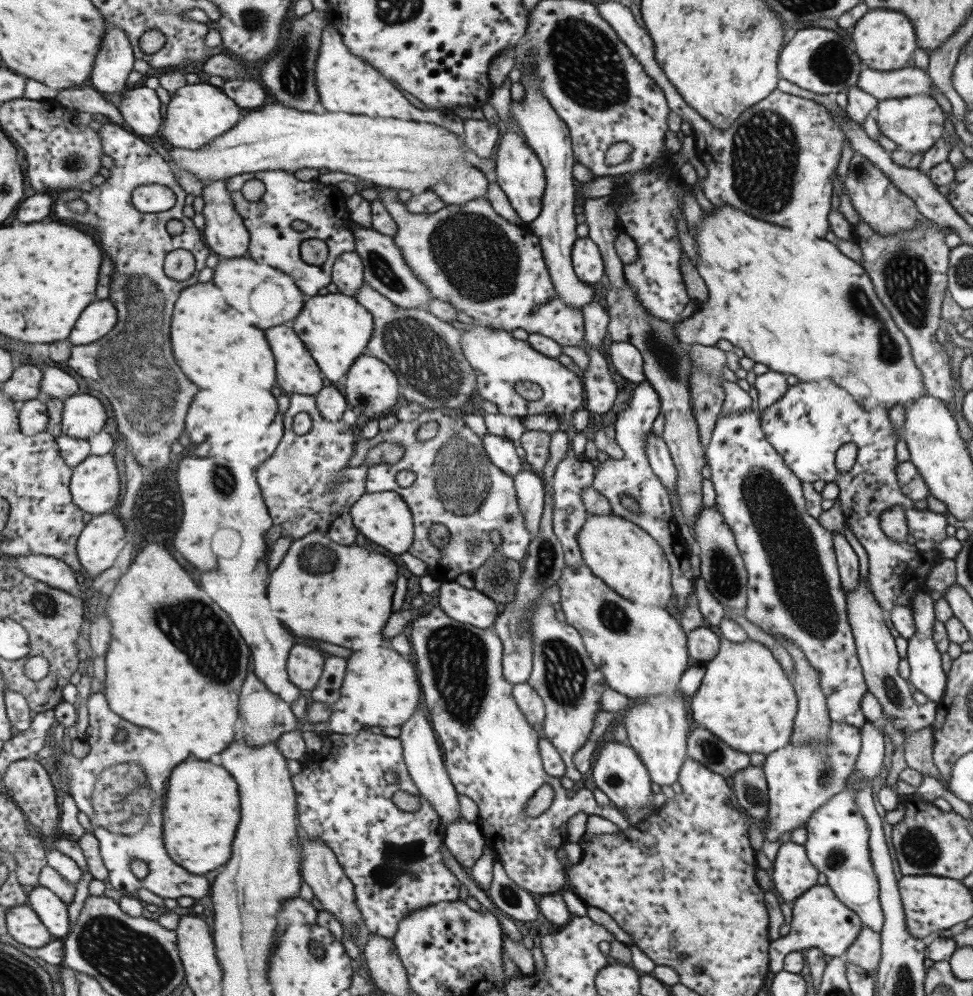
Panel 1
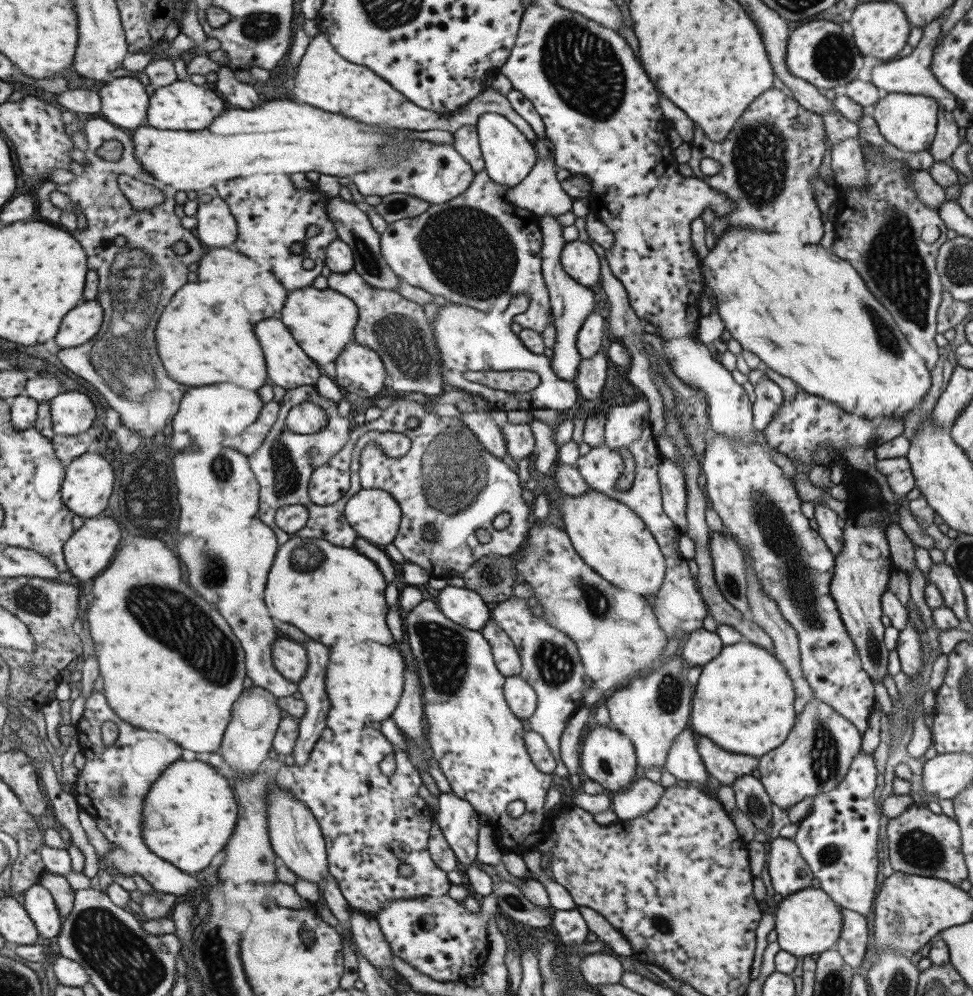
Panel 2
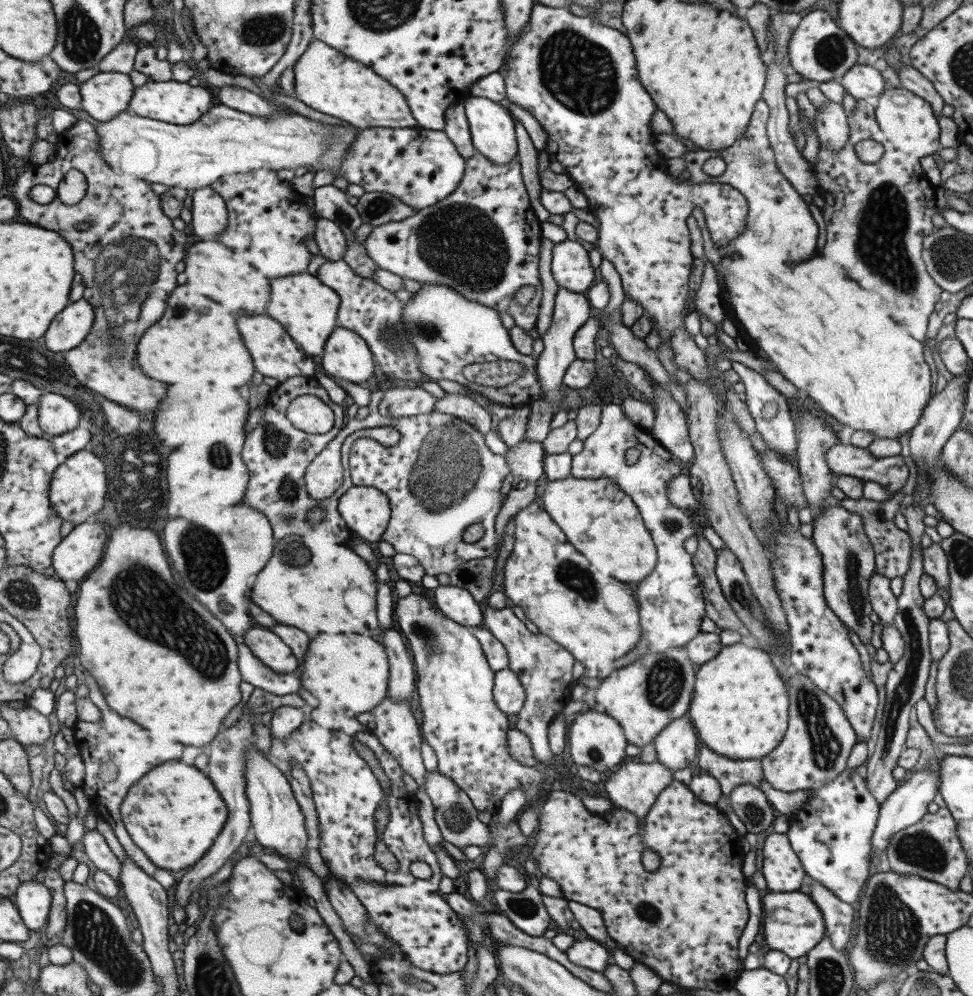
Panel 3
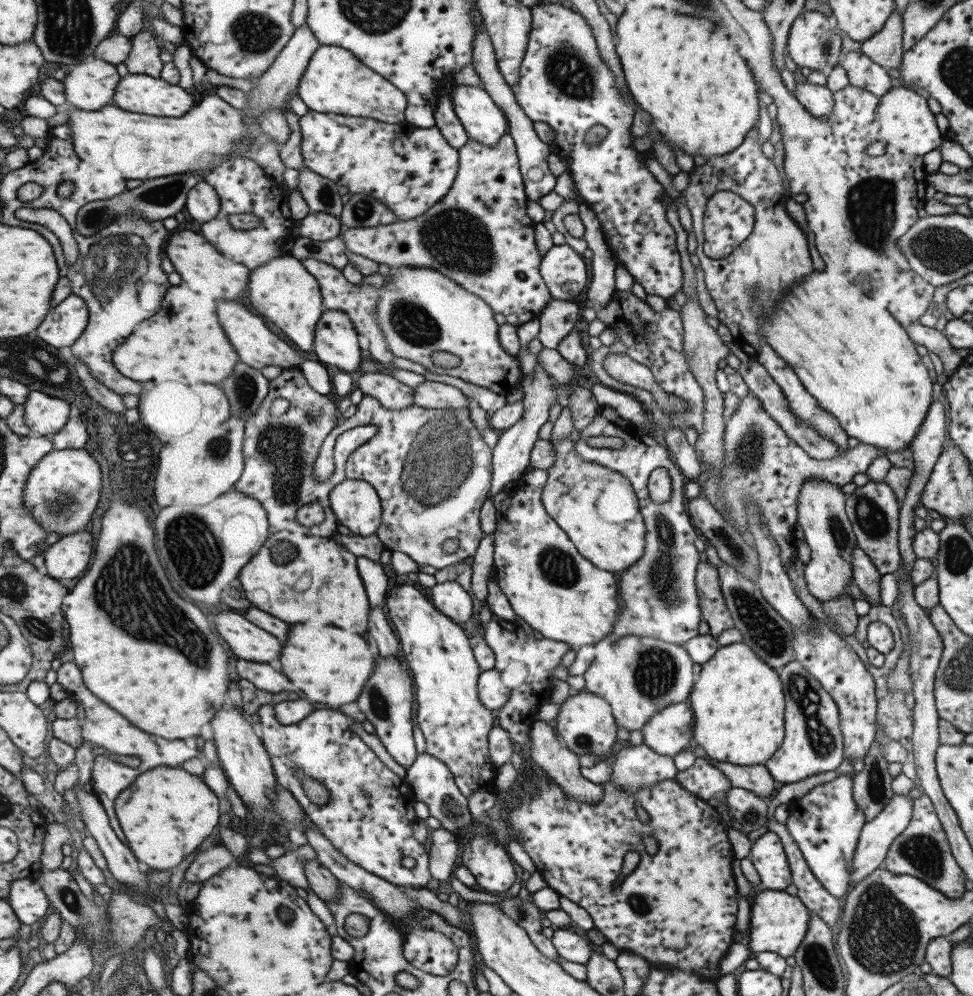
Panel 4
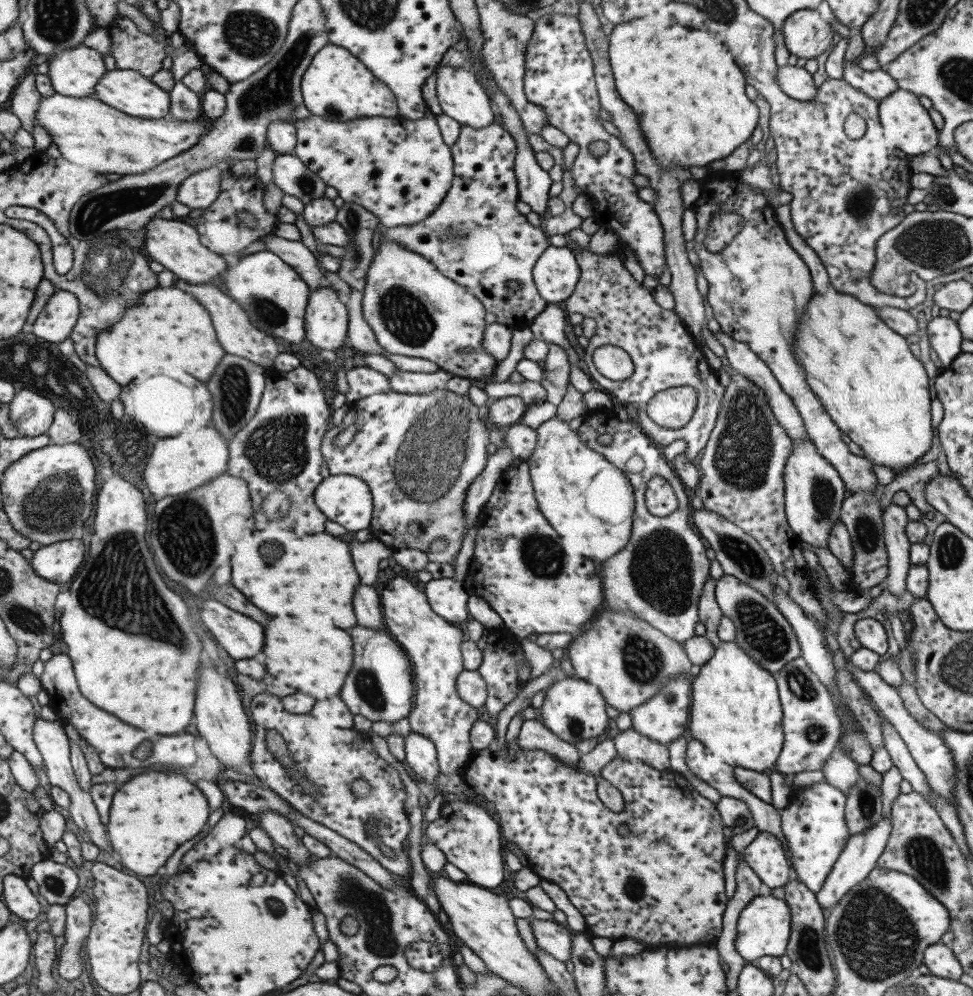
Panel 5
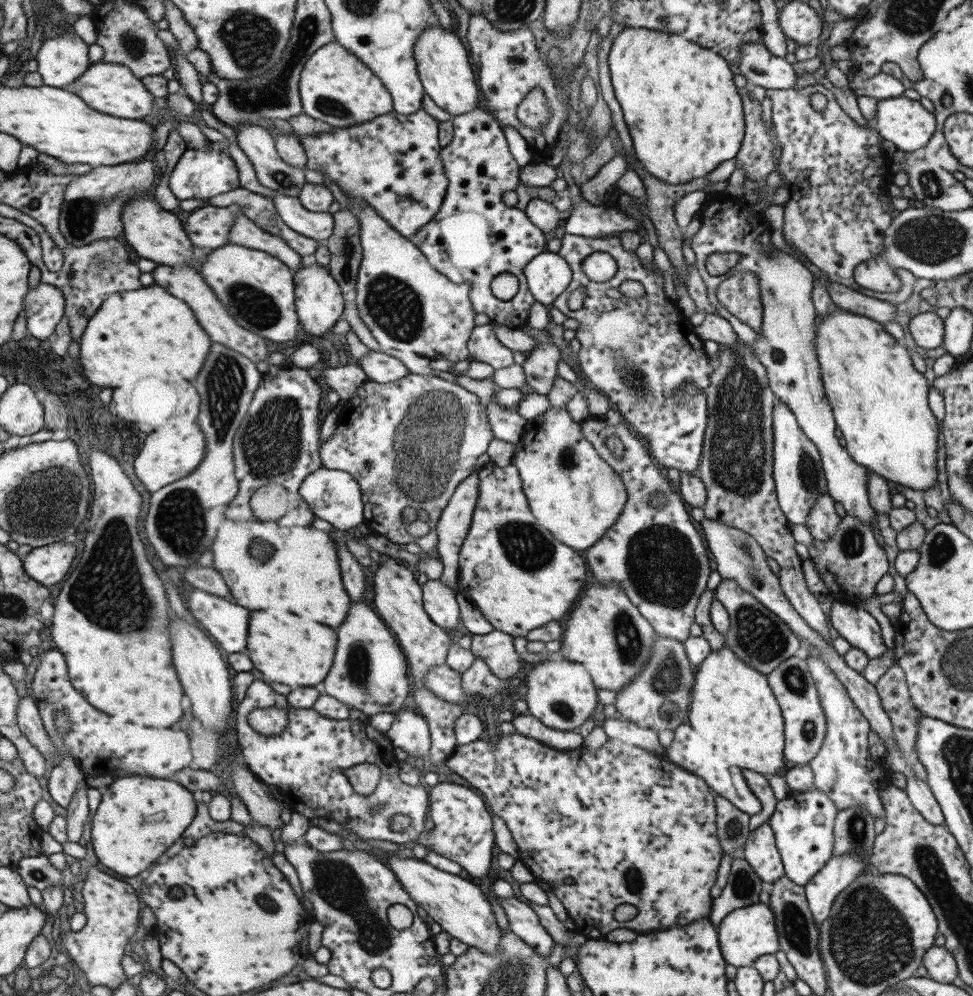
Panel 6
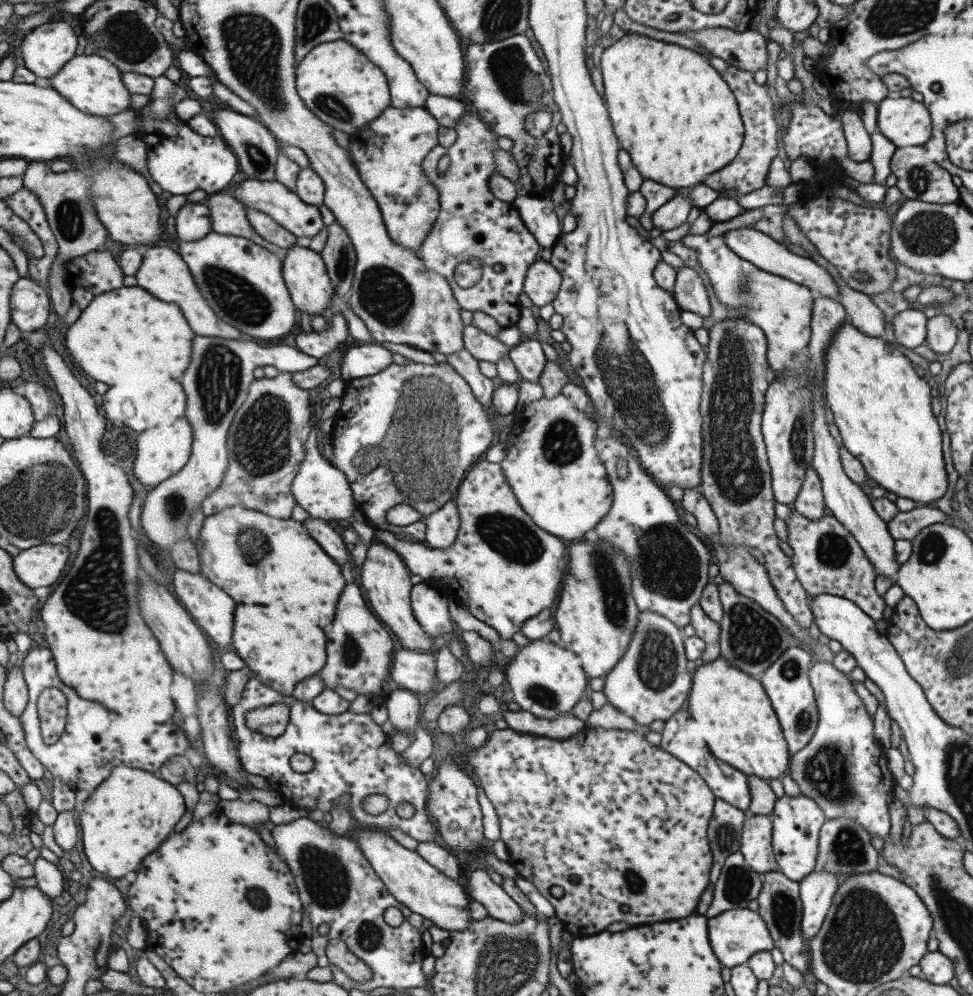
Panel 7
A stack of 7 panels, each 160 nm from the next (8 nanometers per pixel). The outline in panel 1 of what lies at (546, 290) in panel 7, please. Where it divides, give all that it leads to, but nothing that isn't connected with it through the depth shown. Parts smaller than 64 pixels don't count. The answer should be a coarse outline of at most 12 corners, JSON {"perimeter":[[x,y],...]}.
{"perimeter":[[589,237],[575,239],[570,261],[587,285],[603,276],[601,255]]}

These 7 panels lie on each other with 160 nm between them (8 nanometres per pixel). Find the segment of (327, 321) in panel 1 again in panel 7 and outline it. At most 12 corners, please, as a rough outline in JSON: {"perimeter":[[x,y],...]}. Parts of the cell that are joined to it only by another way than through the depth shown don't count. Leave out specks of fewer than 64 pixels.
{"perimeter":[[214,231],[178,249],[209,306],[281,338],[298,308],[284,262]]}

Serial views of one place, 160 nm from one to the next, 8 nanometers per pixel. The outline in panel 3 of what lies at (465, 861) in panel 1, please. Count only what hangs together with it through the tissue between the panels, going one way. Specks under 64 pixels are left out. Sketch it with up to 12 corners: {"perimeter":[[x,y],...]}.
{"perimeter":[[448,777],[422,784],[444,840],[460,850],[490,846],[487,825]]}

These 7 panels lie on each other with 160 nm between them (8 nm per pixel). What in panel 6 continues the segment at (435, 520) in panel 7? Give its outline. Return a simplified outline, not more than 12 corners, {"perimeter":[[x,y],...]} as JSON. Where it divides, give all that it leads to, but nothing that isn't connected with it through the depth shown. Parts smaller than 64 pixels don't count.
{"perimeter":[[474,472],[436,518],[438,580],[454,588],[458,552],[477,504]]}

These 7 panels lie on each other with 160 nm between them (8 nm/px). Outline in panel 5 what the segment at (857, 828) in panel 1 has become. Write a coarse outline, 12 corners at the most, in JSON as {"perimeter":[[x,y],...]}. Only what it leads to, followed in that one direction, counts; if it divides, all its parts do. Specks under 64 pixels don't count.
{"perimeter":[[824,780],[778,811],[792,877],[816,893],[849,838]]}

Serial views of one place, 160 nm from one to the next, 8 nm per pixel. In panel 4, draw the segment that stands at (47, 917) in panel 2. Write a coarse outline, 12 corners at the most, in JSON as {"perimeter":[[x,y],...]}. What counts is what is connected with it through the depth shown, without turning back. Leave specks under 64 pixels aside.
{"perimeter":[[11,883],[8,901],[19,921],[40,922],[52,906],[41,883]]}

